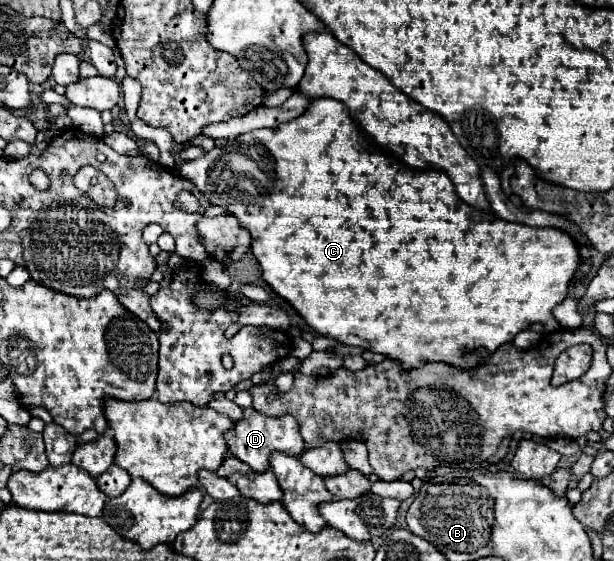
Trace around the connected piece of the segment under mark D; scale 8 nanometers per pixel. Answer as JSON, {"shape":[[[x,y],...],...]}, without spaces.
{"shape":[[[253,408],[243,410],[243,420],[235,422],[235,428],[231,428],[229,432],[225,432],[225,440],[229,444],[229,452],[243,460],[245,464],[251,466],[253,472],[263,474],[267,470],[271,470],[269,466],[269,456],[273,452],[283,452],[289,456],[301,456],[305,452],[305,442],[299,436],[299,426],[297,420],[293,416],[279,416],[279,418],[271,418],[271,416],[263,416]]]}

